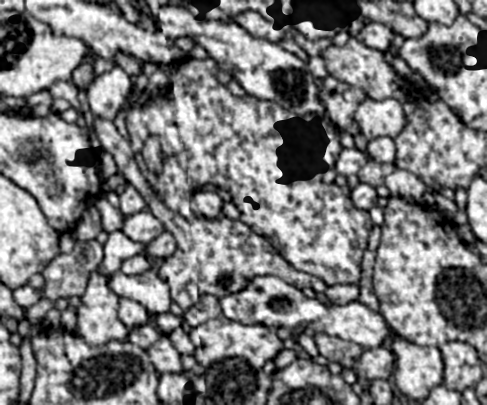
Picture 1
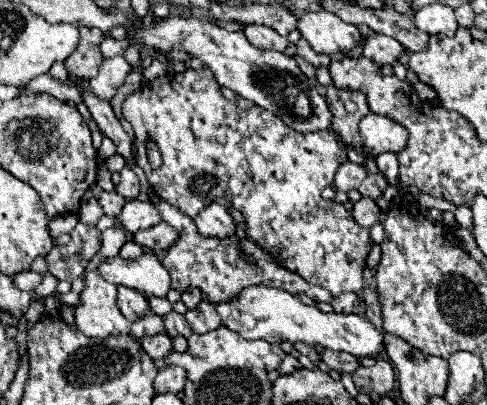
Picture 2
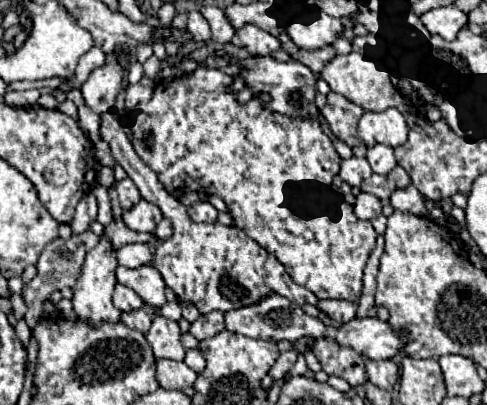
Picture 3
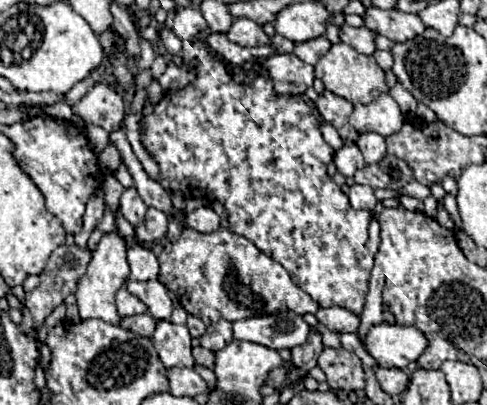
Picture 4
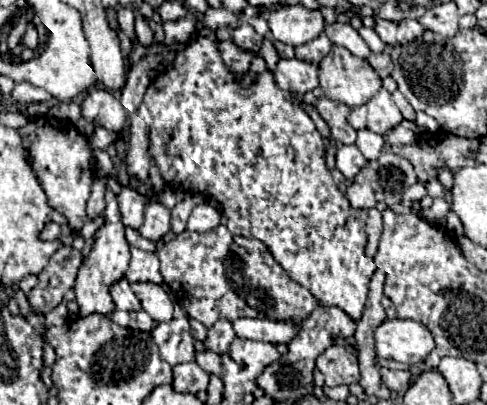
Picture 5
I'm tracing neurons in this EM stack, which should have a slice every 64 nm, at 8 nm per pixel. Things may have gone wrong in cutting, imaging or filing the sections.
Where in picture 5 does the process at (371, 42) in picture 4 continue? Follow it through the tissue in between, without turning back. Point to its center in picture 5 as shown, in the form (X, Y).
(343, 35)

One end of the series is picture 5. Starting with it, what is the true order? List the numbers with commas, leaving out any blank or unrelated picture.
5, 4, 3, 1, 2

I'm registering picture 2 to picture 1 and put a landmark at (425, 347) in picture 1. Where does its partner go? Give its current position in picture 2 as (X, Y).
(427, 359)

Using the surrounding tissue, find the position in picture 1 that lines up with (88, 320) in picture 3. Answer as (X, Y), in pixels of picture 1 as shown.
(90, 332)

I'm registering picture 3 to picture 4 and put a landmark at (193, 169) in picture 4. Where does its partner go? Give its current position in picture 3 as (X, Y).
(187, 162)

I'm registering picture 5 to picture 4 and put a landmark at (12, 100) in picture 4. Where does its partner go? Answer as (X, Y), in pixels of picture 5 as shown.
(13, 98)

